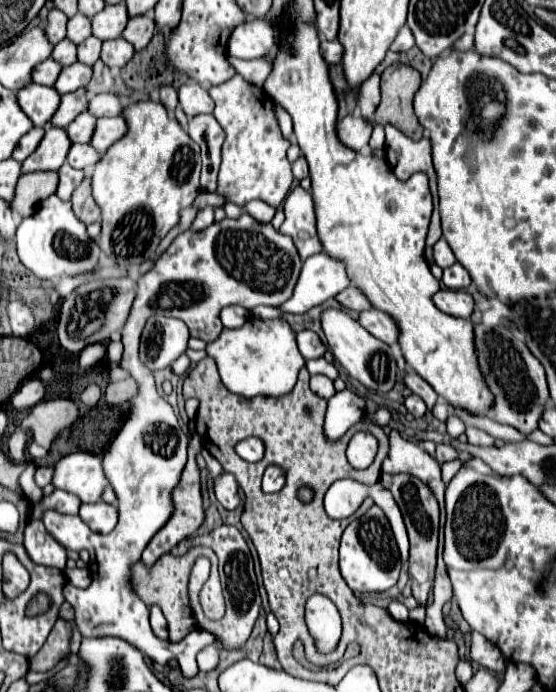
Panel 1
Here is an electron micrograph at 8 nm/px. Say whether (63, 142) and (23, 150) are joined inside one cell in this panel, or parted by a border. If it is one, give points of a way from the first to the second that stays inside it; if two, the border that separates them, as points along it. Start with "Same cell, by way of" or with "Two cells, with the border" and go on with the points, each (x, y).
Two cells, with the border (21, 163), (37, 149), (37, 146), (40, 146), (41, 140), (45, 135), (45, 128)

